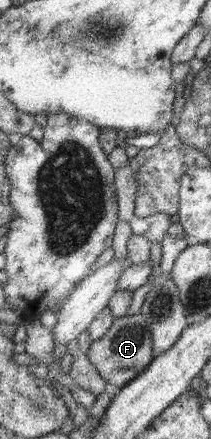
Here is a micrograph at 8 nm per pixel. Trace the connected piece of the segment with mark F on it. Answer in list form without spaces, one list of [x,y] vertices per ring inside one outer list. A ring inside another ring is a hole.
[[[142,314],[126,315],[115,318],[110,329],[90,345],[87,358],[106,381],[117,388],[125,386],[144,370],[156,357],[152,347],[152,334],[149,323]]]

